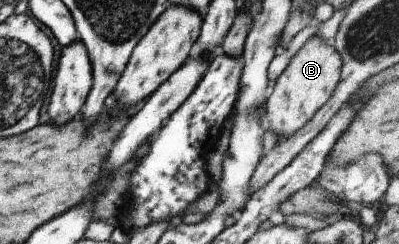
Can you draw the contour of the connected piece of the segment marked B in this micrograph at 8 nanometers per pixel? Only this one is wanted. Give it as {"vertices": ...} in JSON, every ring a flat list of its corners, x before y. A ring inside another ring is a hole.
{"vertices":[[318,35,310,37,292,57,267,96,266,128,283,140,294,135,331,98,339,84,341,71,342,58,333,42]]}

